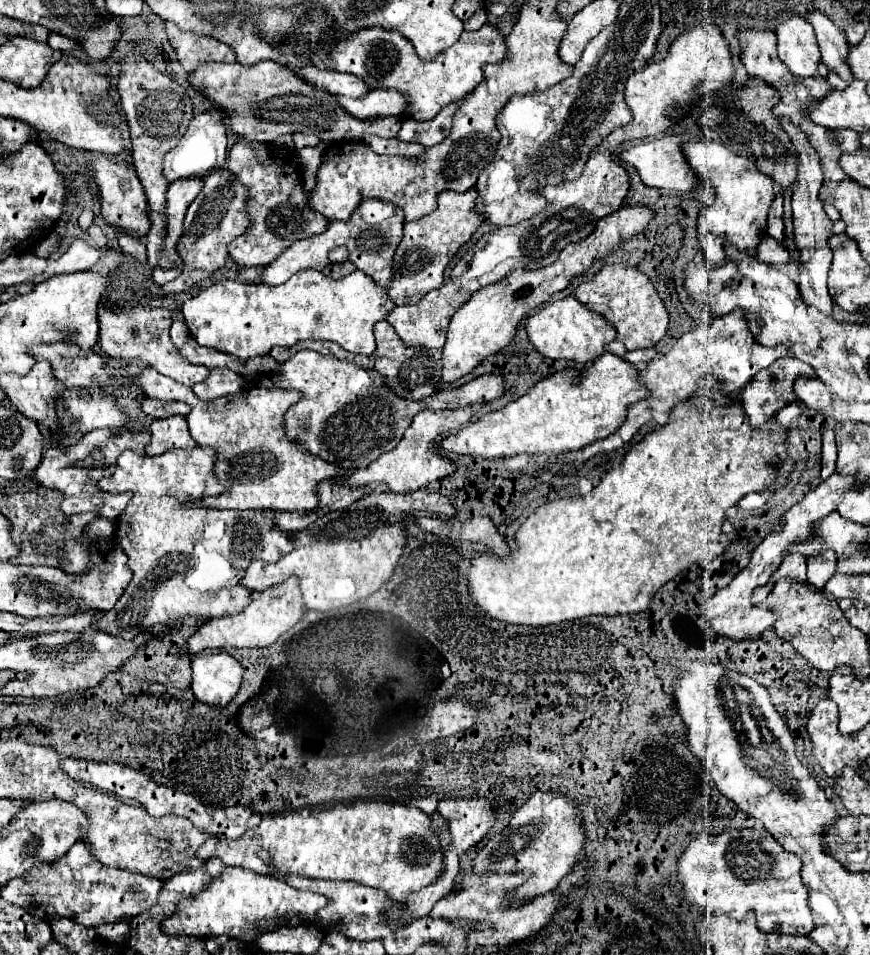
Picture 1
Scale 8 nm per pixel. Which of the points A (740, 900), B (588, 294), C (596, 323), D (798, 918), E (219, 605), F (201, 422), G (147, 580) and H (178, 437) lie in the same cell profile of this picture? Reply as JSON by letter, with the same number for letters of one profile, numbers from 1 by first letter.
{"A":1,"B":2,"C":3,"D":1,"E":4,"F":5,"G":4,"H":6}

